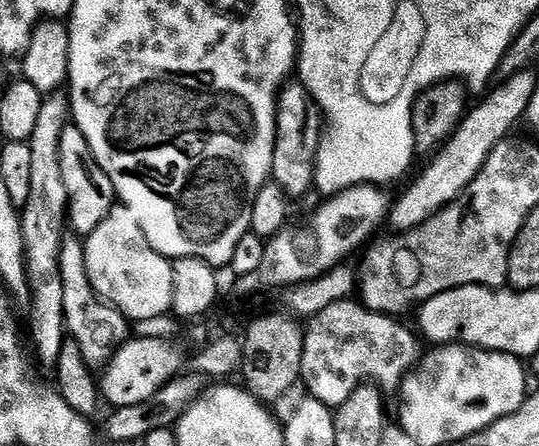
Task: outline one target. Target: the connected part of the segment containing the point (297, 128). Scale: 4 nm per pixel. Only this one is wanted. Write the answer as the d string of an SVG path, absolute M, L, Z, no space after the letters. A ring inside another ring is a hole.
M293 83L286 85L278 96L275 154L270 172L272 181L291 198L301 196L314 187L316 150L323 131L321 113L312 96L304 85Z

